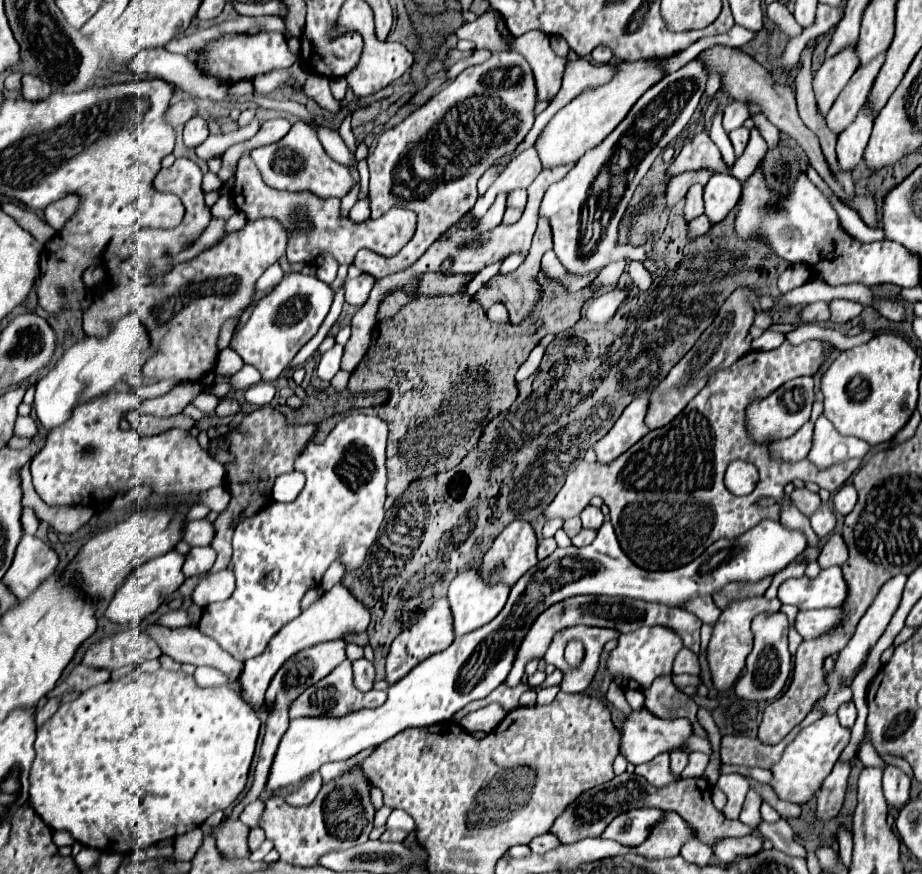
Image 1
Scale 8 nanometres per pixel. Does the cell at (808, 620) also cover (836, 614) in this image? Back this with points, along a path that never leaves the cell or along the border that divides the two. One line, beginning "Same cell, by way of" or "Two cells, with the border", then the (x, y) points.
Same cell, by way of (822, 616)

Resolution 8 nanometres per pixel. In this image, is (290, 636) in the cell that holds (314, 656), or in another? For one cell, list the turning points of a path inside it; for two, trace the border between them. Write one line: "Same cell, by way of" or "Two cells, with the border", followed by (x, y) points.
Two cells, with the border (266, 700), (265, 693), (274, 674), (278, 672), (280, 666), (290, 656), (322, 642), (343, 639)

